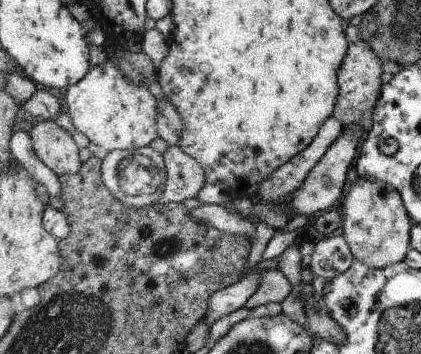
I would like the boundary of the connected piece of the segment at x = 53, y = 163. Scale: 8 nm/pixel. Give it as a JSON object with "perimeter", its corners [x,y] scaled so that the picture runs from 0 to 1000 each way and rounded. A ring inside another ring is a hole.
{"perimeter":[[[126,336],[88,342],[74,367],[81,415],[102,458],[140,497],[195,483],[192,418],[169,373]]]}

